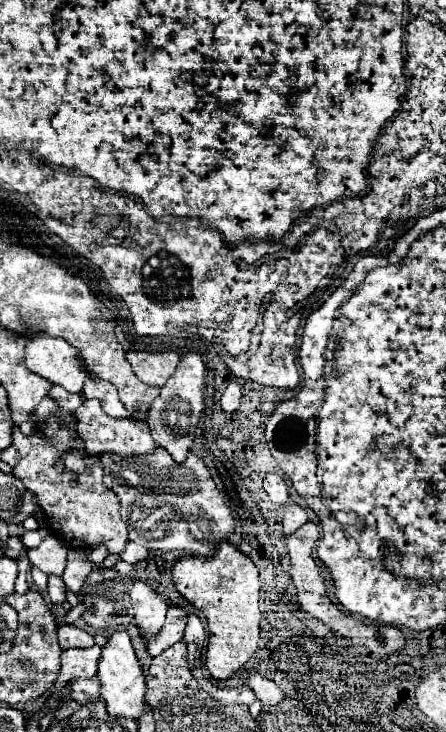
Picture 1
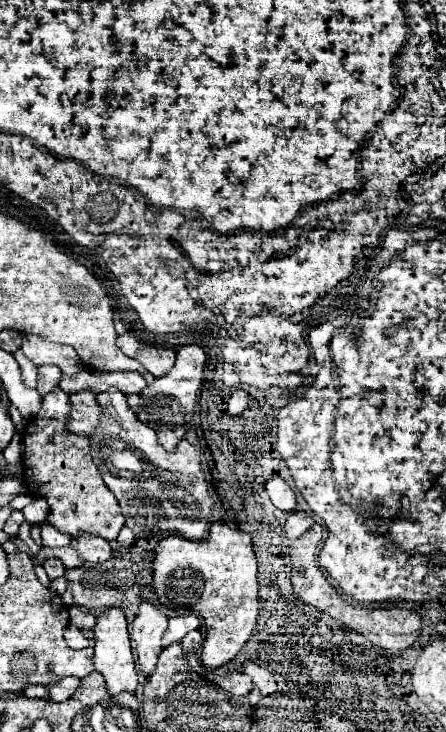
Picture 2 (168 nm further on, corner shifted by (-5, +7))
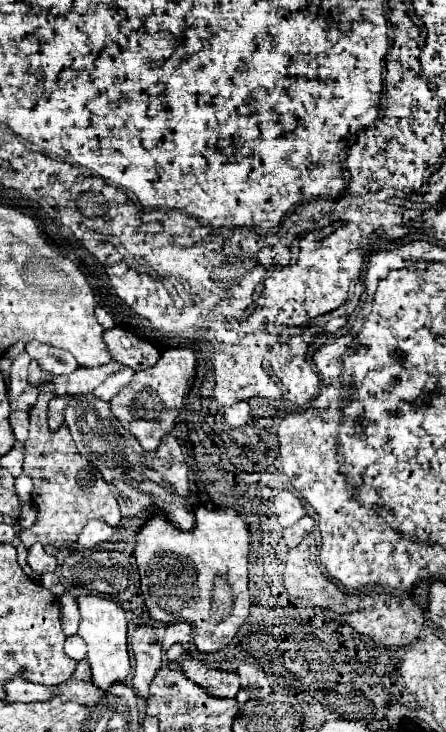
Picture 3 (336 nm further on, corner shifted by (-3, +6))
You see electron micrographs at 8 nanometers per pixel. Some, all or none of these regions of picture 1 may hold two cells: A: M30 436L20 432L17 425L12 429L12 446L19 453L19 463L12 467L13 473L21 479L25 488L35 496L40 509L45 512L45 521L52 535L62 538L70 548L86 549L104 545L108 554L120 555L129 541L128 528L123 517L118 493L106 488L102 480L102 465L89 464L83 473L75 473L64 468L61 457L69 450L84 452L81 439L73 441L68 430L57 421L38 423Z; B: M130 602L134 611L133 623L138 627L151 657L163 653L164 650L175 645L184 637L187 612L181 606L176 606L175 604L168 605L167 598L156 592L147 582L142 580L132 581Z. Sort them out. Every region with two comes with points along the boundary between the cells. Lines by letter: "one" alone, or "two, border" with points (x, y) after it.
A: one
B: two, border (168, 605), (161, 629), (145, 642)

